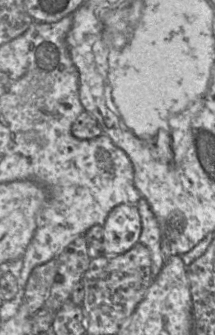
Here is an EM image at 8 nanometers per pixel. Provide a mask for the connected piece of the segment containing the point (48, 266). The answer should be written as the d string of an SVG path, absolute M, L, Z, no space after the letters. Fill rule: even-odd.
M56 259L41 264L31 271L25 287L24 300L18 310L22 317L32 318L45 306L56 275Z

